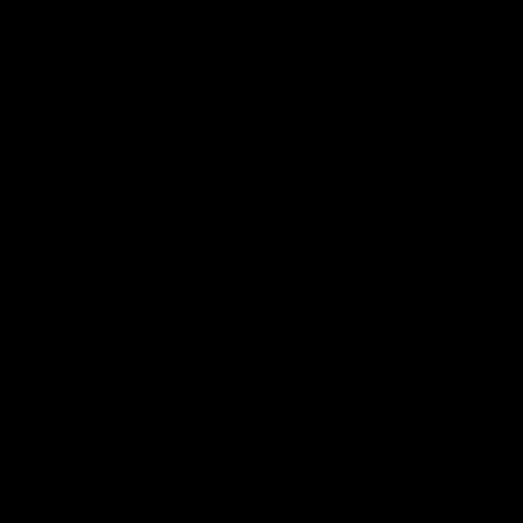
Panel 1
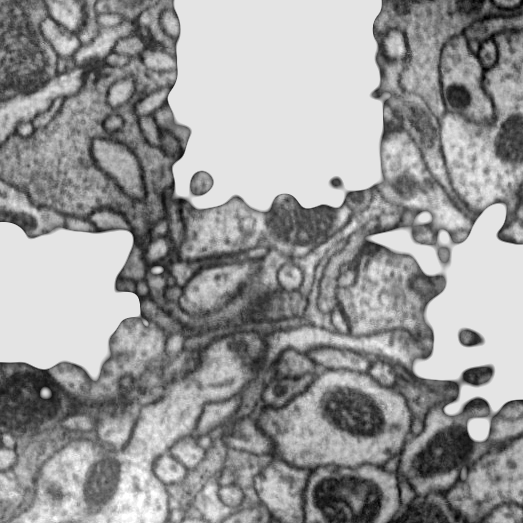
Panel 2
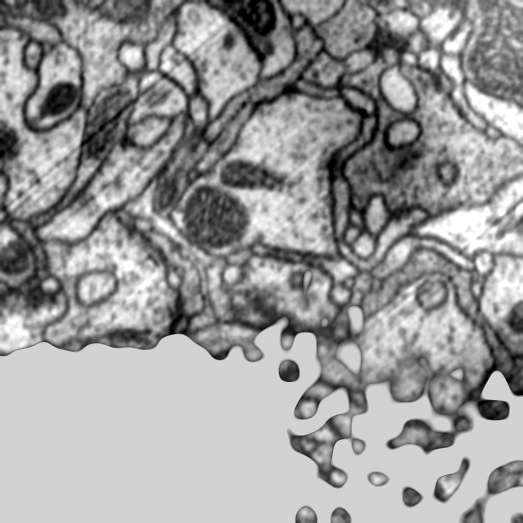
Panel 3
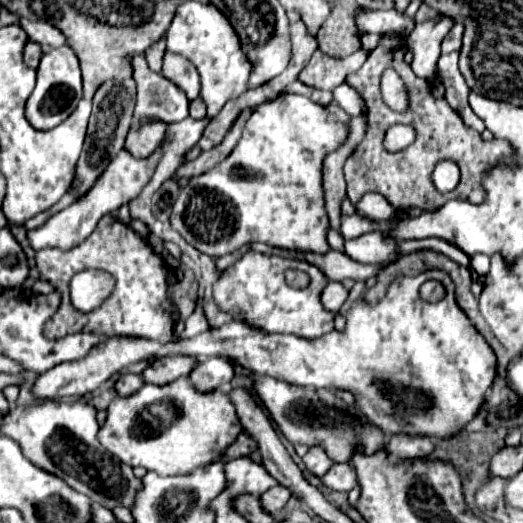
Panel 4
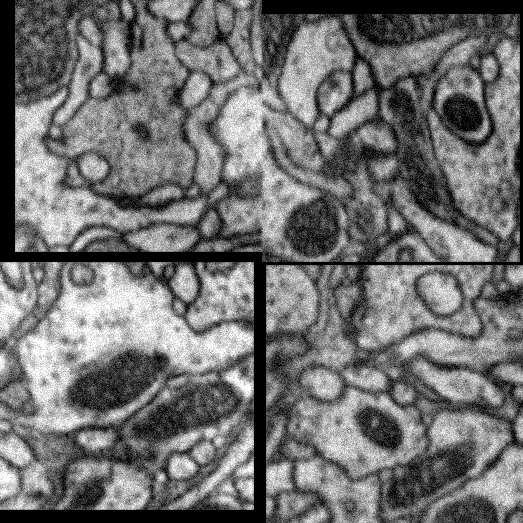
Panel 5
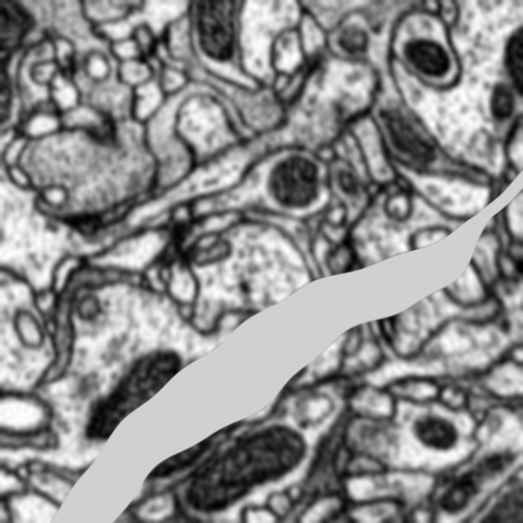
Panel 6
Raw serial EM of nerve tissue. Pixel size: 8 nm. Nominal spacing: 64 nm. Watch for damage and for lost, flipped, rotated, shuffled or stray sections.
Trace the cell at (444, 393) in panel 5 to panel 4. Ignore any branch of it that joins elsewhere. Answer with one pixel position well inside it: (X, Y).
(417, 368)

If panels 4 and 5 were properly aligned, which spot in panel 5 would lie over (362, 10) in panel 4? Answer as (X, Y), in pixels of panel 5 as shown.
(174, 0)

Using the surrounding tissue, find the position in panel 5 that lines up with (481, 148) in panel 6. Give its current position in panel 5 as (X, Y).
(497, 210)

